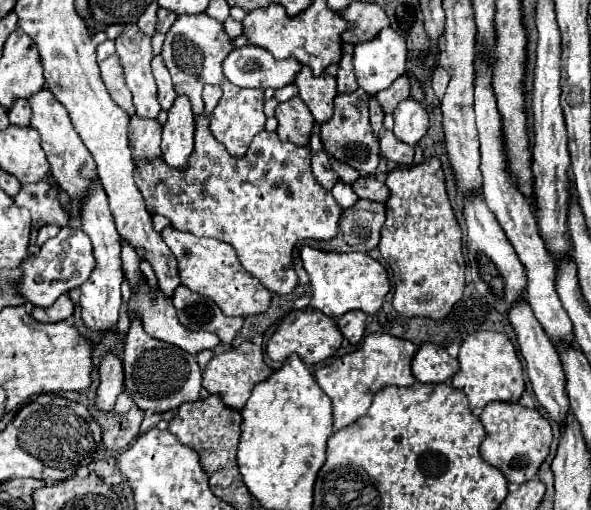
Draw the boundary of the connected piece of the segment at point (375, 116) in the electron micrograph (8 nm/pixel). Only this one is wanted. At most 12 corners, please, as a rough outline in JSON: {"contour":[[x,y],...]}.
{"contour":[[370,97],[370,123],[376,135],[382,131],[384,113]]}

